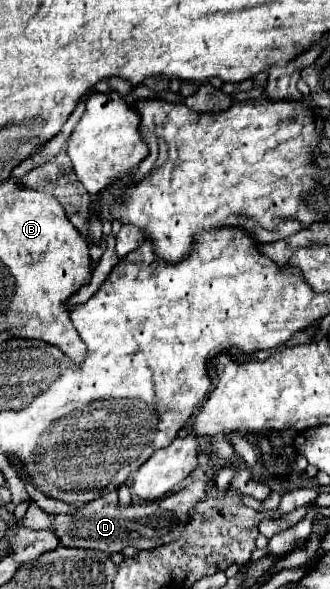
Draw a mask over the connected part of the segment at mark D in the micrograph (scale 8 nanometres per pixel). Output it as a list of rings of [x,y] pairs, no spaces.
[[[194,480],[186,488],[170,496],[164,496],[162,500],[144,506],[128,506],[122,510],[118,506],[118,494],[110,492],[92,502],[76,504],[74,512],[50,514],[52,516],[50,530],[54,530],[60,544],[68,548],[94,548],[94,550],[104,550],[106,554],[122,552],[126,546],[134,546],[138,550],[152,550],[158,544],[166,544],[178,538],[178,534],[184,530],[188,522],[190,506],[202,500],[202,494],[206,494],[204,482]]]

